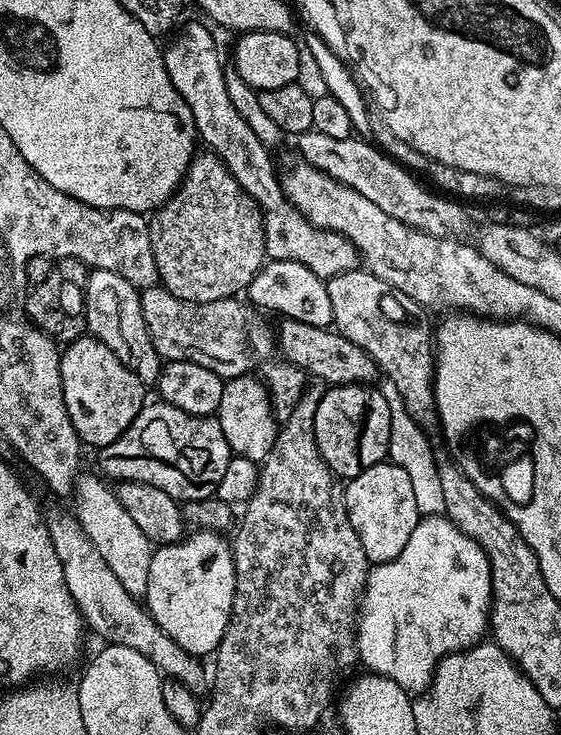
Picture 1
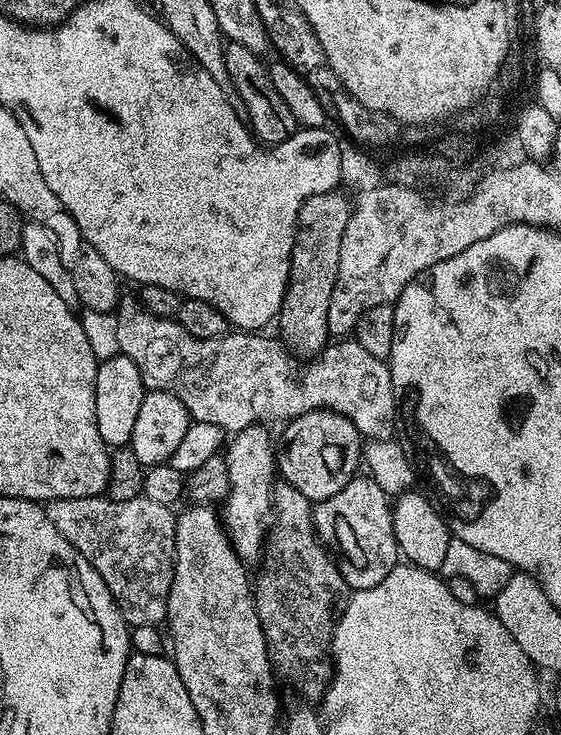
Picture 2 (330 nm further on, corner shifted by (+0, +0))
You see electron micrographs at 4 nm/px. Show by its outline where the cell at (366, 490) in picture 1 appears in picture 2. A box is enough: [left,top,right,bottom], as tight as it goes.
[312,474,401,589]

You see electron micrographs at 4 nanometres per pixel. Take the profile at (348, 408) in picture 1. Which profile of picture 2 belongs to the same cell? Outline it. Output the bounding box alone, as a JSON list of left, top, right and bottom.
[274,408,362,502]

